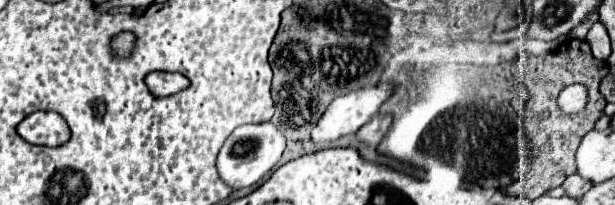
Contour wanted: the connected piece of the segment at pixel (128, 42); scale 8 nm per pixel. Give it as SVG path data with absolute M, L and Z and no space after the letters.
M122 32L114 36L111 40L111 46L114 46L116 54L128 54L134 47L136 37L130 32Z

